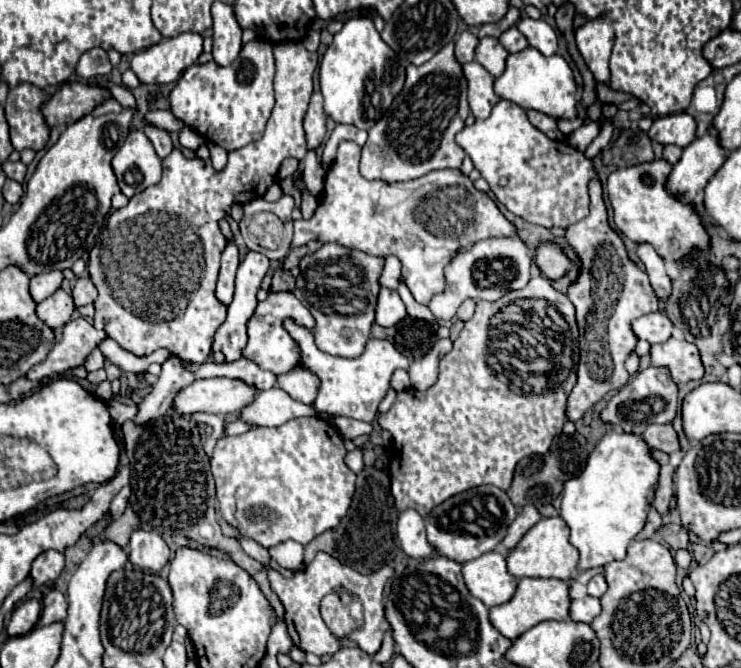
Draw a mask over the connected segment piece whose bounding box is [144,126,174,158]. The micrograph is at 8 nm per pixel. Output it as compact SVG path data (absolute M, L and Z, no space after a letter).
M146 126L146 128L144 128L144 134L146 134L148 140L152 142L156 154L158 154L160 158L166 158L166 156L172 152L174 146L172 146L172 140L170 140L170 136L168 136L166 130L160 130L160 128L154 128L154 126Z

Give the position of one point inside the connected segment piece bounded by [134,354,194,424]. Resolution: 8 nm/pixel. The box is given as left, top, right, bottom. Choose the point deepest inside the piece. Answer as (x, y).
(174, 376)

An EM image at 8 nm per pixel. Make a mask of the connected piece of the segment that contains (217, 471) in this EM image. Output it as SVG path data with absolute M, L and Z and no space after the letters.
M320 416L294 418L276 428L256 426L240 436L222 436L214 446L210 460L220 504L218 512L240 536L258 542L266 550L278 546L278 542L286 542L286 538L306 546L318 534L336 528L348 512L356 474L344 464L344 456L346 448L340 434Z

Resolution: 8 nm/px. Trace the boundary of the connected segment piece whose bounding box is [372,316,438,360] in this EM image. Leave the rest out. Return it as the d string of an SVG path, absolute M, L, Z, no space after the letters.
M408 316L402 322L398 322L396 326L390 326L390 328L384 328L384 326L378 326L378 324L372 326L374 338L386 336L388 342L394 342L394 346L412 360L418 360L418 358L422 358L430 352L430 348L438 340L436 332L438 332L436 322L414 320L414 318L408 318Z

